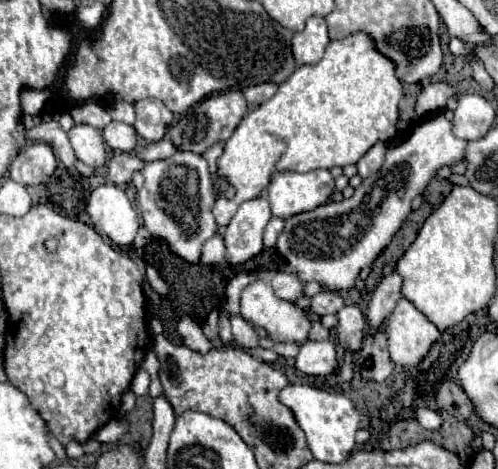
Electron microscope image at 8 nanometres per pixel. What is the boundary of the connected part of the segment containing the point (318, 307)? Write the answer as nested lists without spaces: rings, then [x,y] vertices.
[[[322,290],[318,292],[312,302],[310,302],[310,310],[316,316],[324,316],[324,314],[336,314],[342,306],[344,306],[344,298],[338,292],[330,292],[330,290]]]

